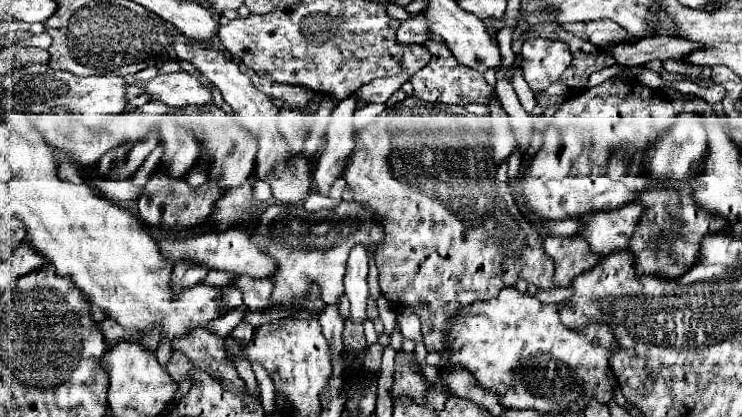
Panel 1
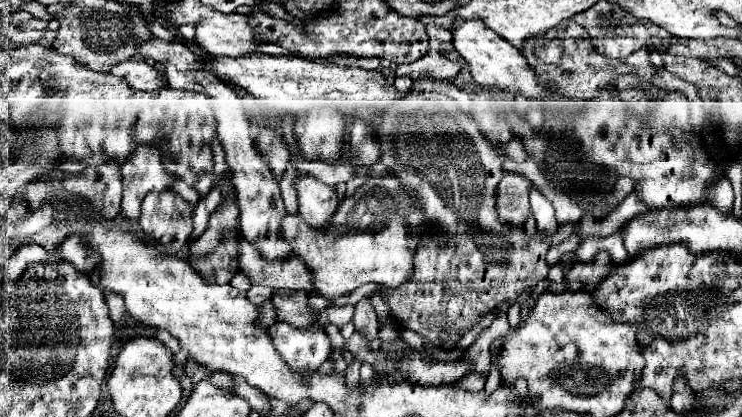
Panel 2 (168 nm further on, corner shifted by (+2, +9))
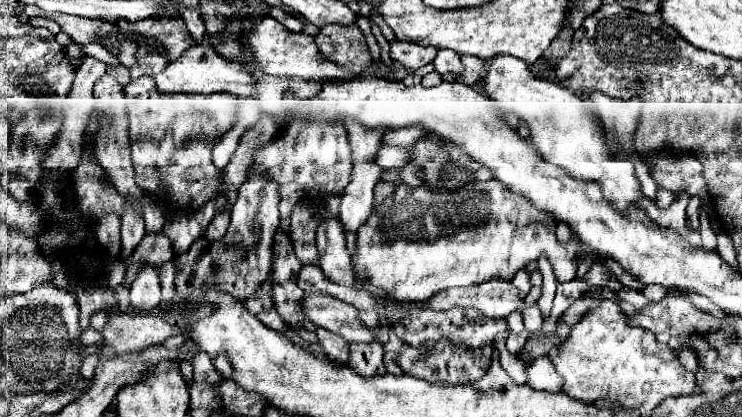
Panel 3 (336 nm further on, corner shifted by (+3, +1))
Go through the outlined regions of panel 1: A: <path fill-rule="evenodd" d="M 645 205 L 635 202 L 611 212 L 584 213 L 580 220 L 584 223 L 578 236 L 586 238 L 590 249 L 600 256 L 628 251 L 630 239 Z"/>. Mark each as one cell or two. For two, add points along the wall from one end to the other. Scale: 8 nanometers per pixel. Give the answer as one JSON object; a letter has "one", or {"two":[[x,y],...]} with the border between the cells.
{"A":"one"}

